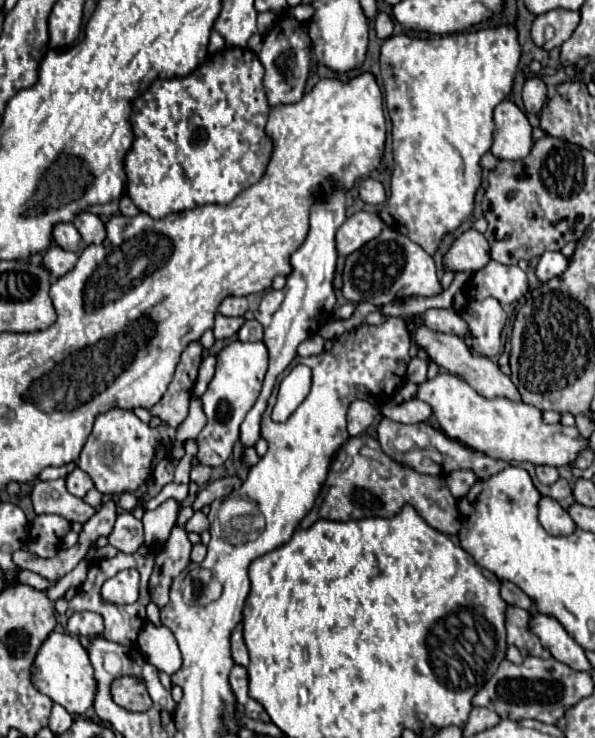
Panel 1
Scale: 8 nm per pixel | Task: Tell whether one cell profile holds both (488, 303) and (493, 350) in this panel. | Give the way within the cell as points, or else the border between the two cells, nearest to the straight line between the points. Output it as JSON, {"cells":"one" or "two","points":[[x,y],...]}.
{"cells":"one","points":[[490,327]]}

